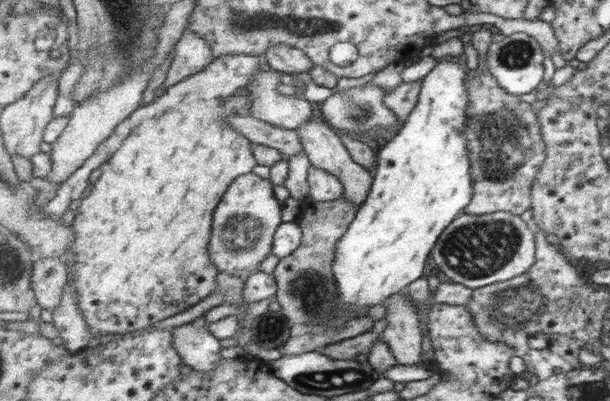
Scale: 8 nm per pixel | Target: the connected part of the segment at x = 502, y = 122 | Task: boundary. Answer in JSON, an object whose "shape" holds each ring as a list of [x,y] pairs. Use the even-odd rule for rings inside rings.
{"shape":[[[481,28],[473,33],[471,38],[474,49],[480,52],[481,58],[483,58],[483,73],[468,80],[465,84],[470,92],[467,134],[475,180],[475,193],[472,202],[466,208],[465,213],[467,214],[482,215],[503,211],[520,215],[525,210],[529,210],[532,205],[532,186],[546,159],[546,144],[542,137],[538,110],[531,108],[531,103],[521,102],[519,96],[509,94],[504,88],[501,88],[489,70],[488,51],[497,39],[499,37],[492,34],[489,28]]]}

